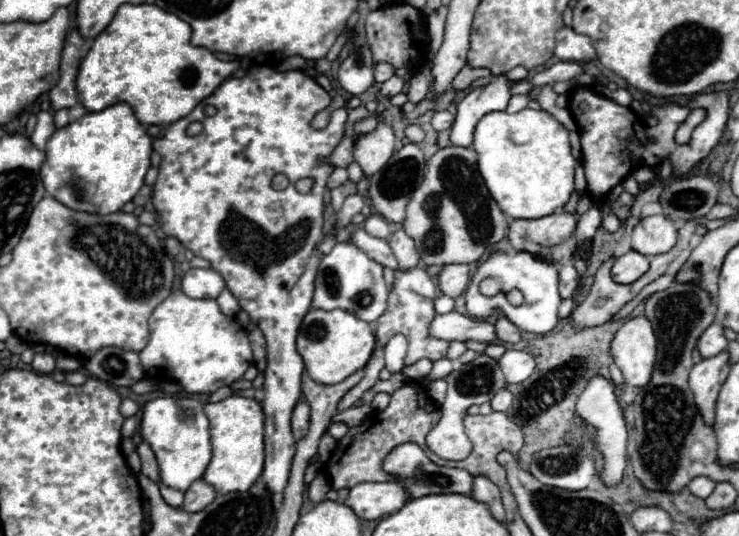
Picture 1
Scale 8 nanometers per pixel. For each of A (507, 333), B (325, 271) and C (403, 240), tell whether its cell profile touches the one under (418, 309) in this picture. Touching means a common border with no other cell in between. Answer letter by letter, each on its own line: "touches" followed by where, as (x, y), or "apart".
A: apart
B: touches (386, 304)
C: touches (409, 268)

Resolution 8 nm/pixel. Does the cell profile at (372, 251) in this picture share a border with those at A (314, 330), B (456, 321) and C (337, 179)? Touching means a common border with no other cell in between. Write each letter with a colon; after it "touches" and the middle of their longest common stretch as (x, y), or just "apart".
A: apart
B: apart
C: apart

